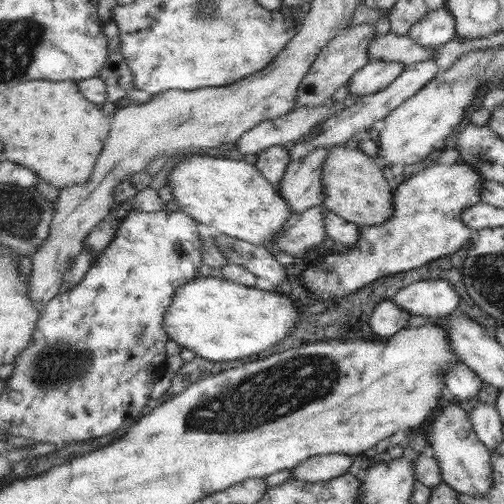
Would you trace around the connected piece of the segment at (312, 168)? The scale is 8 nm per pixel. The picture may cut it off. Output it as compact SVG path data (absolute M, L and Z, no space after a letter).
M315 147L305 156L286 164L283 176L275 186L291 207L291 214L301 213L322 202L321 168L331 147Z

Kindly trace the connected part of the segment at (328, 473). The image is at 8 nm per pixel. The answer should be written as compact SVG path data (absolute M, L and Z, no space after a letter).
M345 454L316 455L291 470L291 478L305 482L327 481L348 473L352 463L352 458Z

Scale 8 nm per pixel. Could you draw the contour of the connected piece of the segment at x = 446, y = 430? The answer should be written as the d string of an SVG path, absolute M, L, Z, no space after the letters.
M452 402L440 408L433 420L423 430L427 445L435 453L435 460L444 484L453 488L457 493L471 498L485 497L493 487L490 454L483 443L473 432L468 414L457 402Z

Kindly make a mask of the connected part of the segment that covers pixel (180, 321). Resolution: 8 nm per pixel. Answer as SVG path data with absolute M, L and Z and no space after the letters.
M196 275L177 290L175 302L165 316L165 331L169 340L177 341L197 356L211 362L227 362L273 348L289 336L295 322L299 322L297 306L281 293Z

